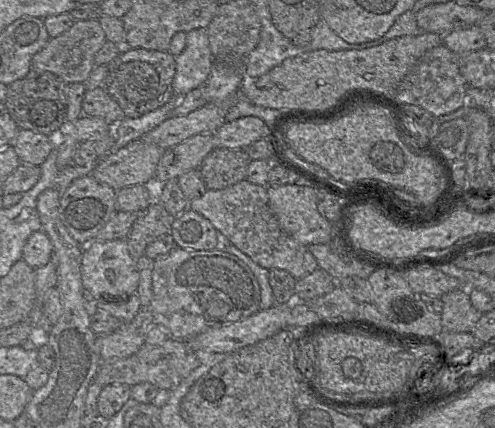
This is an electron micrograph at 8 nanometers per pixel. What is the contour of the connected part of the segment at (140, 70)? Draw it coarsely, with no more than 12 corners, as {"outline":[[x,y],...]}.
{"outline":[[123,47],[100,87],[123,117],[174,96],[175,56]]}

